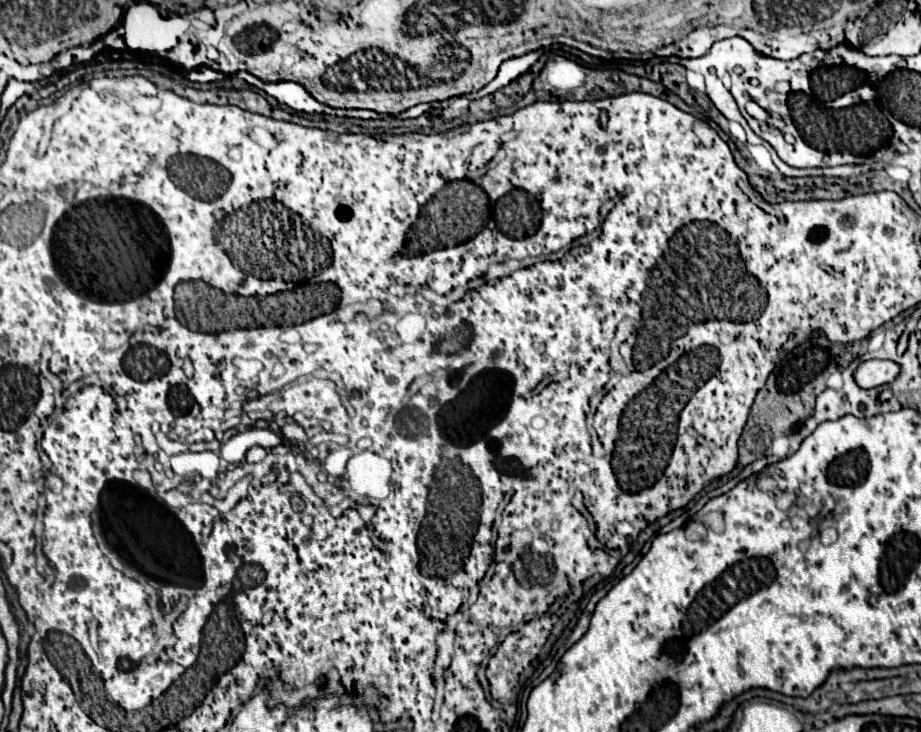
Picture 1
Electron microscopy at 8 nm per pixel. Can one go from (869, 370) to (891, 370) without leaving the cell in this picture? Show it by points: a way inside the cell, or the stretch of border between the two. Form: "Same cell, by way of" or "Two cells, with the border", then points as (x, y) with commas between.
Same cell, by way of (890, 366)

